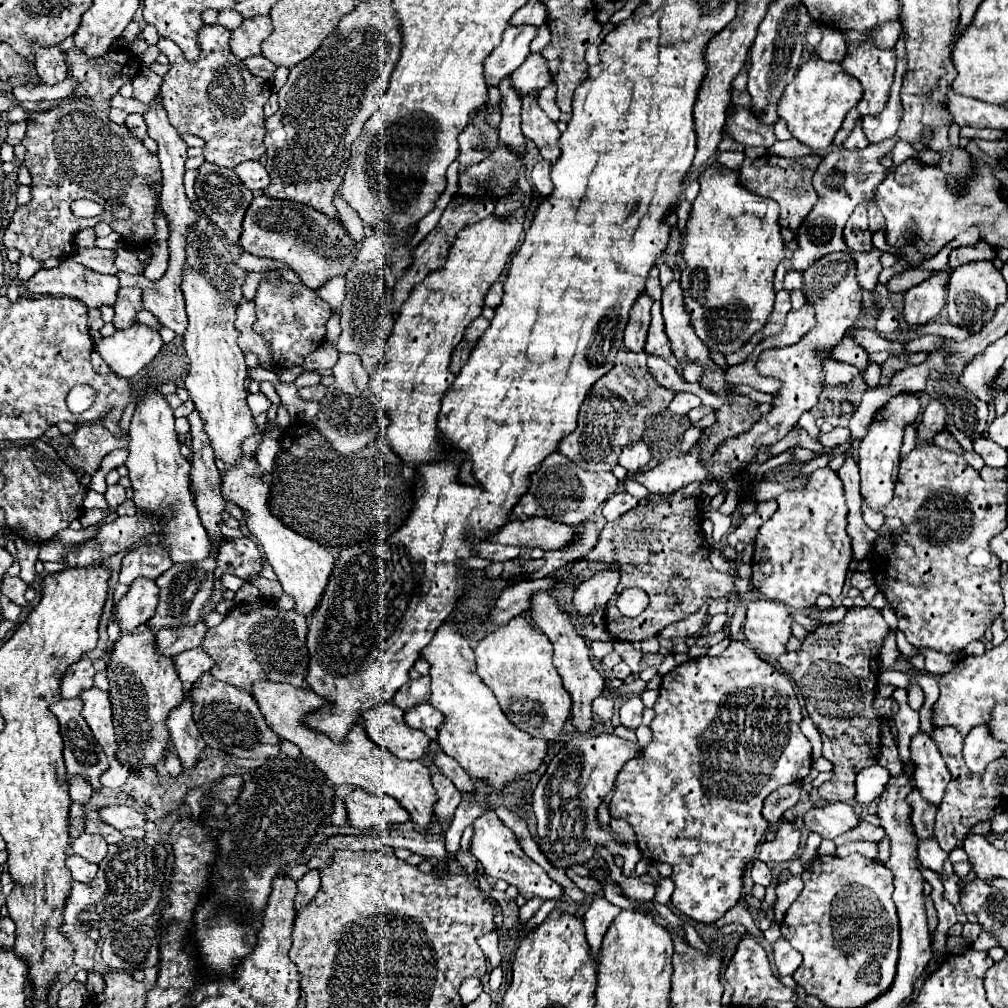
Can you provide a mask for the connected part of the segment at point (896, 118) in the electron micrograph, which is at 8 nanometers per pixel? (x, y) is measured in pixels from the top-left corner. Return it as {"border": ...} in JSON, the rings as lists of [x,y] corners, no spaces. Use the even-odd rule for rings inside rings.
{"border":[[[901,34],[899,42],[895,44],[895,54],[897,54],[897,70],[895,70],[895,82],[891,86],[891,96],[889,102],[885,106],[885,110],[879,116],[865,116],[861,126],[863,132],[869,140],[869,144],[879,144],[883,140],[889,140],[897,134],[897,126],[901,122],[901,100],[899,100],[899,92],[901,92],[901,78],[905,74],[905,38]]]}

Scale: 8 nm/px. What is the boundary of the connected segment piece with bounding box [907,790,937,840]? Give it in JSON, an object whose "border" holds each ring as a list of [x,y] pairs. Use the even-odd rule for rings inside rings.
{"border":[[[913,790],[909,794],[909,804],[913,808],[913,814],[911,814],[911,820],[913,820],[913,826],[915,826],[915,832],[921,840],[925,838],[933,838],[933,824],[935,824],[935,812],[937,808],[929,802],[925,802],[921,798],[921,792]]]}

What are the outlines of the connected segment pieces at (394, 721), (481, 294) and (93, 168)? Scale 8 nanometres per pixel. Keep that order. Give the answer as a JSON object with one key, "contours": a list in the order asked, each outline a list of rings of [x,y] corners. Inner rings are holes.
{"contours":[[[[385,702],[363,712],[363,728],[367,734],[389,754],[401,756],[401,760],[423,760],[429,754],[431,740],[421,730],[413,730],[405,724],[403,712]]],[[[525,210],[513,212],[513,218],[499,220],[497,216],[489,216],[477,224],[467,224],[453,240],[453,252],[449,252],[449,260],[441,272],[431,272],[421,284],[415,286],[409,300],[401,306],[399,316],[393,326],[393,334],[387,340],[387,362],[379,374],[371,378],[371,390],[381,400],[391,424],[387,428],[387,436],[391,440],[393,452],[407,464],[421,464],[437,460],[443,452],[443,444],[439,442],[437,432],[437,416],[441,408],[441,398],[449,388],[449,380],[455,380],[455,374],[449,370],[451,354],[455,346],[463,338],[463,330],[481,316],[483,300],[491,284],[499,278],[505,264],[509,262],[515,246],[519,244],[523,232],[523,218]]],[[[73,48],[65,60],[69,74],[79,80],[79,88],[73,94],[77,100],[65,100],[61,106],[27,120],[27,136],[21,144],[27,148],[25,166],[33,176],[33,198],[29,204],[17,206],[3,234],[3,244],[41,262],[47,258],[67,258],[79,230],[99,222],[107,222],[112,227],[115,224],[118,228],[113,210],[125,204],[131,208],[131,216],[121,220],[121,230],[117,230],[117,234],[129,248],[145,250],[155,236],[155,204],[159,192],[153,184],[161,180],[161,166],[157,154],[151,154],[143,142],[129,132],[129,128],[117,126],[109,120],[109,100],[139,72],[139,58],[135,60],[127,50],[107,52],[101,58],[87,58],[83,52]],[[77,198],[89,198],[101,204],[103,214],[95,218],[75,218],[69,204]]]]}

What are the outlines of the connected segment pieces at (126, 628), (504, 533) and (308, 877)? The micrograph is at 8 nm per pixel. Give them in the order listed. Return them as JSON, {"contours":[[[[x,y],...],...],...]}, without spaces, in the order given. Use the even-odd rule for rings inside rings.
{"contours":[[[[137,578],[129,592],[115,604],[113,618],[117,620],[123,634],[133,632],[137,626],[145,624],[157,608],[159,588],[149,578]]],[[[513,518],[489,540],[499,544],[513,544],[519,548],[539,546],[543,550],[557,550],[569,546],[577,538],[577,534],[577,526],[567,526],[561,522],[553,522],[549,518],[529,518],[525,522]]],[[[309,870],[297,882],[297,886],[299,886],[299,892],[295,896],[295,906],[299,910],[299,908],[305,908],[313,900],[313,896],[317,894],[317,890],[319,890],[319,872],[317,870]]]]}

